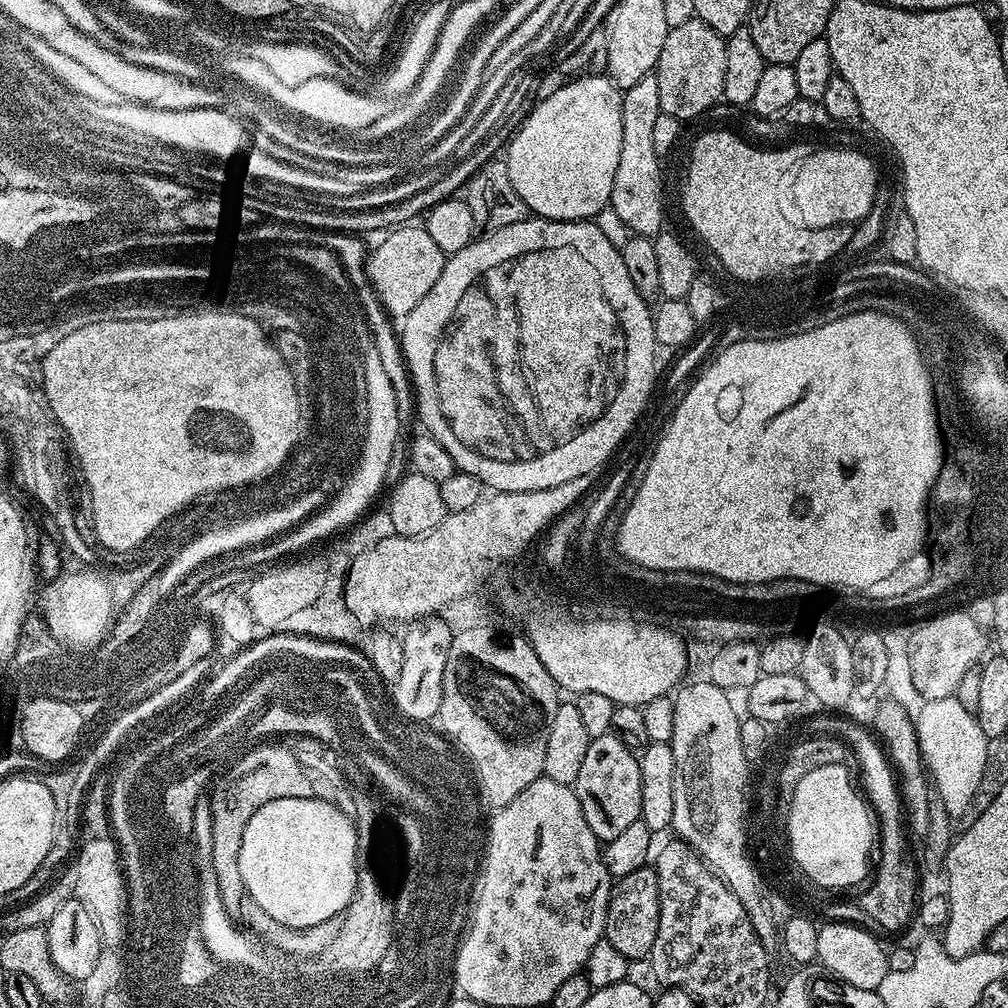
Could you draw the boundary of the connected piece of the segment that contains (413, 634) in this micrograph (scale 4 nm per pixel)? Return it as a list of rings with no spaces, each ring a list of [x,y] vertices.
[[[431,614],[415,619],[399,646],[401,669],[396,679],[391,681],[390,688],[397,710],[408,720],[428,720],[431,716],[433,719],[440,710],[442,674],[446,670],[446,654],[454,635],[454,628],[442,616]]]

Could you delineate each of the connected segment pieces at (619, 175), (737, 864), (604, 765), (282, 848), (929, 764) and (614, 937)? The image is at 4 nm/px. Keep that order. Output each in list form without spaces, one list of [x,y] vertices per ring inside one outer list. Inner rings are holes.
[[[655,75],[642,78],[642,82],[634,82],[634,86],[623,89],[622,92],[622,154],[618,154],[618,170],[614,174],[614,186],[612,187],[611,211],[616,211],[616,216],[629,229],[629,233],[637,236],[655,238],[660,235],[660,229],[664,225],[662,216],[659,190],[662,184],[658,182],[658,176],[662,172],[662,157],[654,154],[654,121],[660,113],[658,102],[658,82]]]
[[[701,678],[697,684],[687,684],[688,683],[685,683],[674,696],[674,734],[672,735],[671,745],[674,750],[676,769],[674,770],[674,818],[672,819],[671,831],[675,833],[679,839],[683,840],[685,844],[689,844],[689,846],[700,855],[701,860],[727,884],[731,892],[738,898],[738,902],[742,902],[742,906],[746,906],[746,914],[750,918],[750,922],[754,926],[754,930],[762,942],[762,946],[772,950],[775,949],[778,944],[778,925],[774,923],[772,914],[768,910],[766,891],[764,892],[763,886],[760,885],[760,872],[756,869],[755,862],[748,857],[748,836],[750,840],[750,828],[748,832],[748,818],[750,822],[750,812],[748,816],[748,802],[750,806],[750,771],[746,756],[742,754],[741,735],[739,733],[742,720],[740,716],[736,717],[736,708],[732,705],[731,698],[728,697],[731,695],[729,695],[725,689],[720,688],[707,678]]]
[[[609,734],[589,739],[586,759],[578,769],[574,785],[576,797],[586,814],[590,830],[594,830],[597,840],[607,842],[618,838],[630,822],[640,819],[642,810],[642,774],[637,753],[631,752],[620,741],[619,736]]]
[[[302,797],[266,802],[266,806],[258,809],[250,822],[246,822],[238,854],[238,870],[242,870],[242,882],[251,903],[262,906],[272,921],[297,929],[318,926],[342,913],[357,894],[357,833],[352,817],[328,801]]]
[[[955,696],[924,700],[921,705],[920,713],[915,713],[914,723],[920,755],[930,773],[935,795],[939,803],[940,800],[944,803],[946,811],[963,814],[980,791],[982,772],[986,768],[988,736],[973,712],[966,710]]]
[[[645,866],[634,870],[634,874],[619,877],[613,883],[612,893],[608,899],[606,922],[604,923],[603,939],[610,942],[629,962],[636,962],[649,955],[654,946],[654,938],[658,934],[658,878],[656,869]]]

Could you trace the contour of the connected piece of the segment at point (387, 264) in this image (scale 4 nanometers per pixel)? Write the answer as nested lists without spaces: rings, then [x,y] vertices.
[[[423,226],[397,227],[384,237],[385,240],[376,249],[371,249],[366,273],[389,317],[403,318],[414,310],[414,306],[418,306],[418,302],[422,302],[422,298],[426,298],[426,294],[430,294],[430,286],[438,282],[446,253],[438,248]]]

